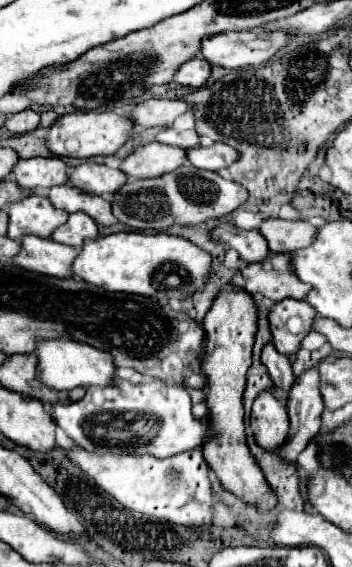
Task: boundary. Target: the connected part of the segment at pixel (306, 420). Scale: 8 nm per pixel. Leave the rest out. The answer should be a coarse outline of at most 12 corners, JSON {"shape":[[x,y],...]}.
{"shape":[[315,367],[289,389],[291,429],[279,453],[295,461],[321,429]]}

